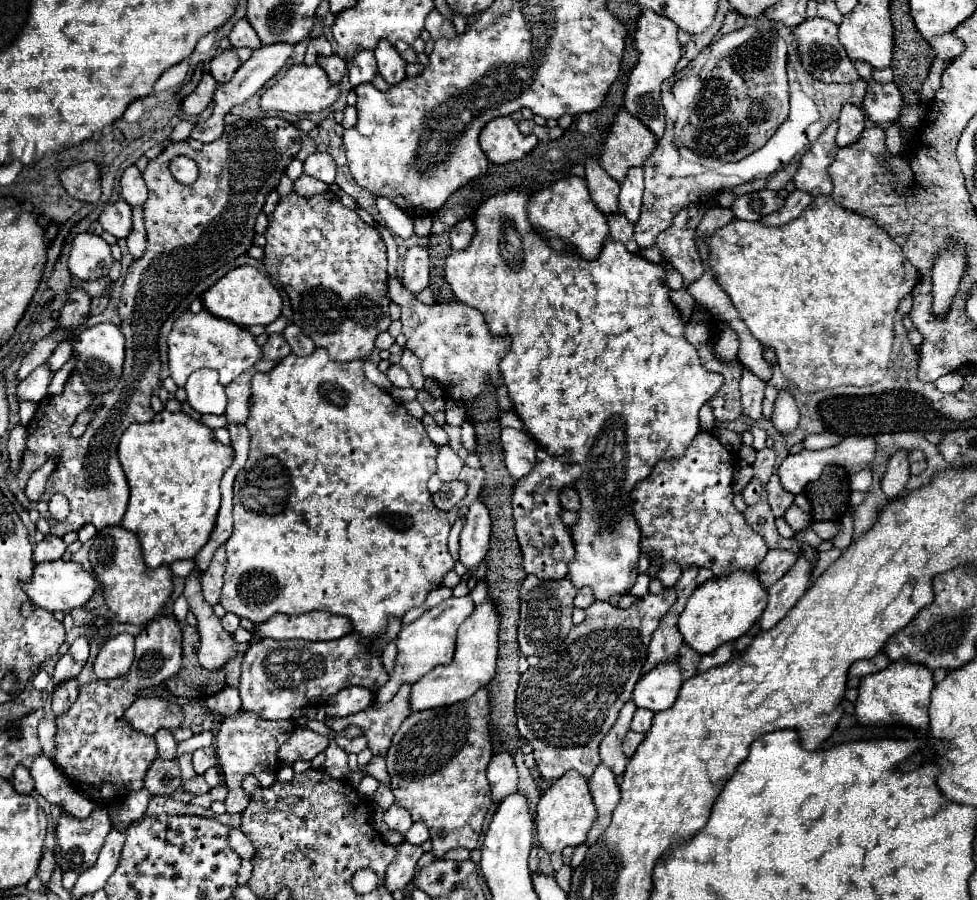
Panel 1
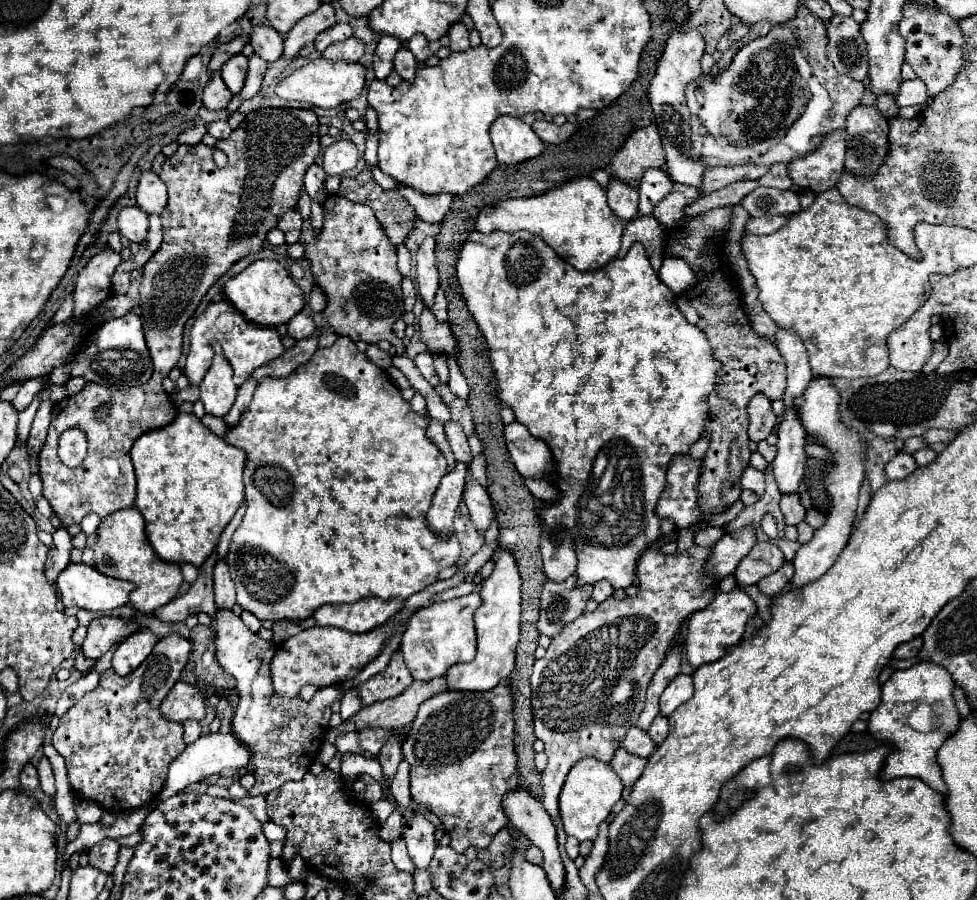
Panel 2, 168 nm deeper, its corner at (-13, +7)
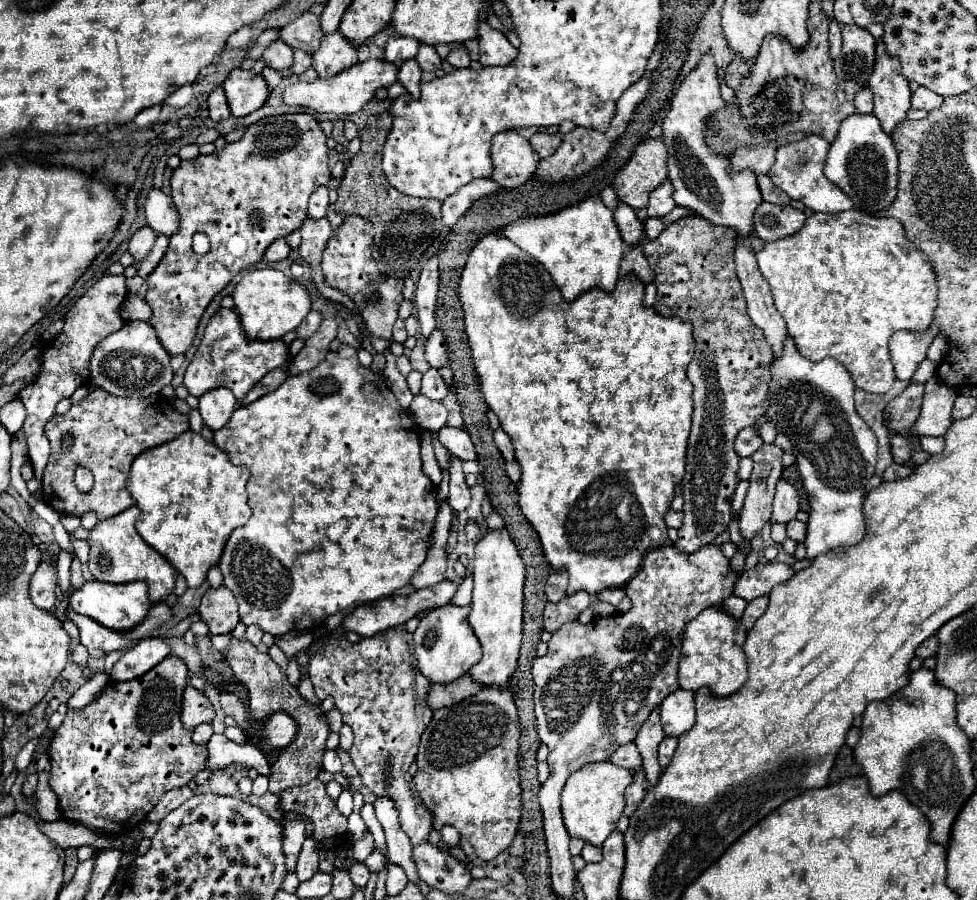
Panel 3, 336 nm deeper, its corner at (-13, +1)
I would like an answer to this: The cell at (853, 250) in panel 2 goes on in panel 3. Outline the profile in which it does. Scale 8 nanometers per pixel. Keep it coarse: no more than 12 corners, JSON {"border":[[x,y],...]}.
{"border":[[818,214],[758,266],[796,348],[886,394],[936,274],[896,218]]}

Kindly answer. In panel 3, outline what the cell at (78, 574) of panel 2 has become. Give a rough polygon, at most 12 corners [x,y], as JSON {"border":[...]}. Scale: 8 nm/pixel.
{"border":[[92,580],[72,592],[74,612],[128,632],[154,604],[142,580]]}

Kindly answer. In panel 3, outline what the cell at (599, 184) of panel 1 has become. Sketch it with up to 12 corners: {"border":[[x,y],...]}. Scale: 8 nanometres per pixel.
{"border":[[620,202],[614,220],[628,246],[642,244],[644,224]]}

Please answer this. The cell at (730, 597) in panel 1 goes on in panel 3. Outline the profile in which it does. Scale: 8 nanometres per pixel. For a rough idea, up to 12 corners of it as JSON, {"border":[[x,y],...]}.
{"border":[[706,608],[682,638],[678,684],[712,696],[748,676],[746,632]]}

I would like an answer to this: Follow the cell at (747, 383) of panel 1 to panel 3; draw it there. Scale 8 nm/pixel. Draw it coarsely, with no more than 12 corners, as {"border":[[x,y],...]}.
{"border":[[754,428],[738,434],[734,450],[750,458],[764,442]]}

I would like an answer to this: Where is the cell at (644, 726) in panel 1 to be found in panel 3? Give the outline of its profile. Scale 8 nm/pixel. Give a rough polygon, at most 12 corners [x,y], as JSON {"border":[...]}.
{"border":[[664,738],[658,750],[660,766],[666,768],[676,750],[676,738]]}

